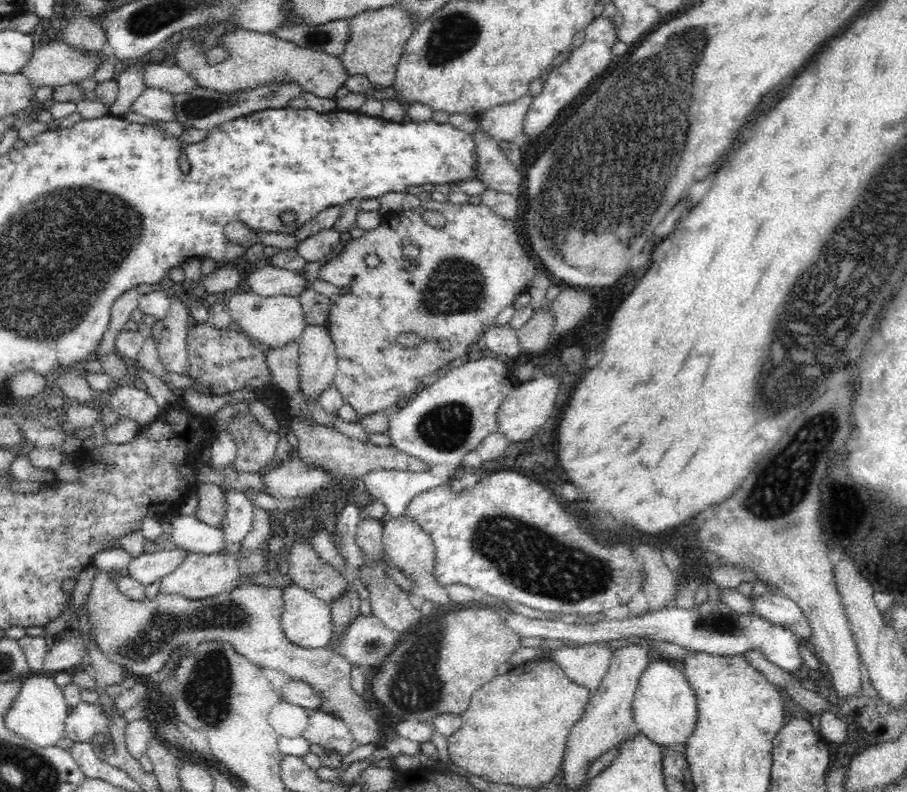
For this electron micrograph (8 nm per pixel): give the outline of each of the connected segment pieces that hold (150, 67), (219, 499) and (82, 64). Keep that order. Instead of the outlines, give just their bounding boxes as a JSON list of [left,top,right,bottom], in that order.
[[142,63,198,96],[192,485,224,528],[17,40,100,90]]

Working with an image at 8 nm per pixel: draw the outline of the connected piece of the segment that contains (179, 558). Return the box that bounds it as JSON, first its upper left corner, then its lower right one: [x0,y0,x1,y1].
[128,549,188,587]

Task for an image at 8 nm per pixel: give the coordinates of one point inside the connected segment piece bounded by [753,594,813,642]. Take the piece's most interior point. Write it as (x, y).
(780, 611)

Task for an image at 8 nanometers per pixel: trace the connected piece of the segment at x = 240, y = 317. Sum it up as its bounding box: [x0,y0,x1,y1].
[227,288,306,349]

